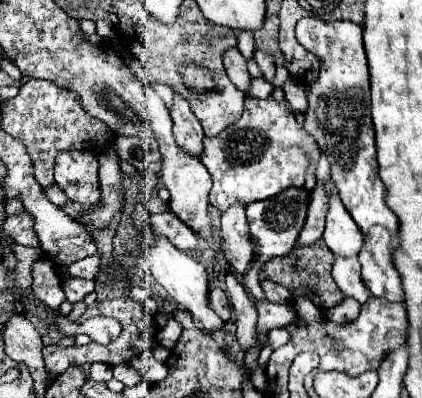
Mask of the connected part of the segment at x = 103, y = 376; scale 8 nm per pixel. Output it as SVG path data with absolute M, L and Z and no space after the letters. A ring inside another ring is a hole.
M94 362L94 364L90 366L88 376L90 376L92 380L96 380L96 382L108 382L108 380L112 380L112 370L110 370L108 364Z

